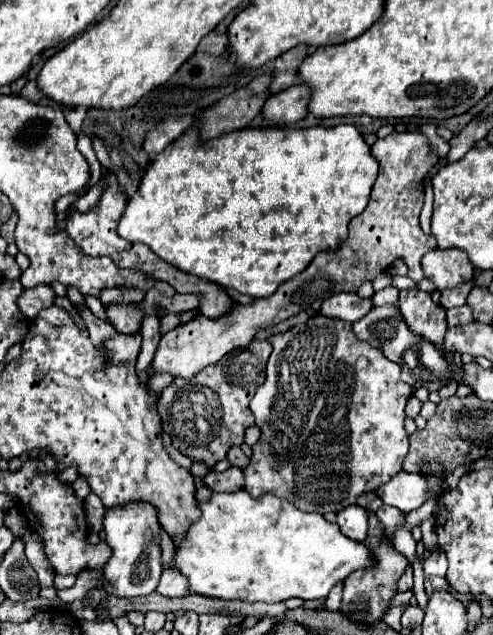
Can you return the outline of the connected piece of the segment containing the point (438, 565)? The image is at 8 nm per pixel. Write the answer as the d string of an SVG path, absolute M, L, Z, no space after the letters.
M435 549L435 551L423 561L423 571L425 571L427 577L433 577L433 575L445 577L445 571L447 571L447 559L445 559L445 553Z

